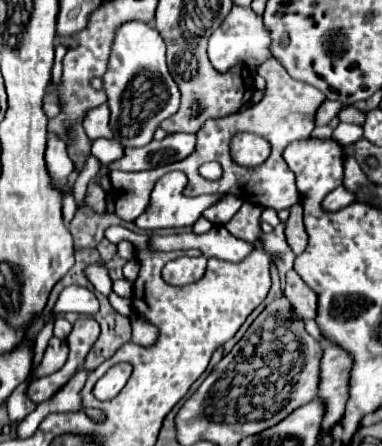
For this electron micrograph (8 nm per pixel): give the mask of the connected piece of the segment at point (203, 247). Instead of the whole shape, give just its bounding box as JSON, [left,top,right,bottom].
[150,226,254,262]

